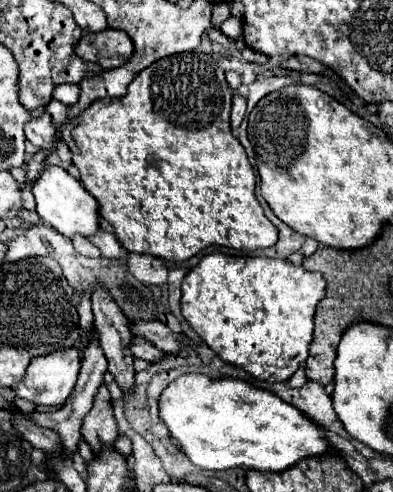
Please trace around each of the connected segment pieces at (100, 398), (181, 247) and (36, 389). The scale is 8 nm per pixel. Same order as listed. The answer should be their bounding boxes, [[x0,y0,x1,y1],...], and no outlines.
[[82,384,118,452],[46,52,278,262],[12,348,82,406]]

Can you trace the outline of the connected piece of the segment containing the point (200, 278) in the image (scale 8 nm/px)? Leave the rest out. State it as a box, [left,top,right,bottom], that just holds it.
[180,254,326,382]

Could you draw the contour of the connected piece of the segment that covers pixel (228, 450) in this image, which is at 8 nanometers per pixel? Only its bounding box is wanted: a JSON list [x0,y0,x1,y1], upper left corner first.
[160,374,336,472]

